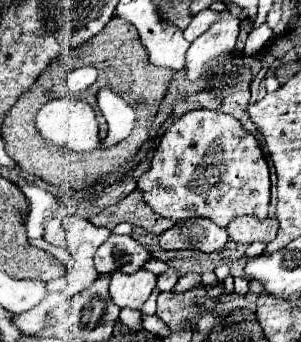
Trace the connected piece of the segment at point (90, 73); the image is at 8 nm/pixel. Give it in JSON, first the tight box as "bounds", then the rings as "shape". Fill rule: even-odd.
{"bounds":[65,66,97,96],"shape":[[[83,66],[83,68],[75,68],[73,72],[69,72],[65,86],[69,96],[85,92],[89,86],[93,86],[97,80],[97,70],[93,66]]]}

